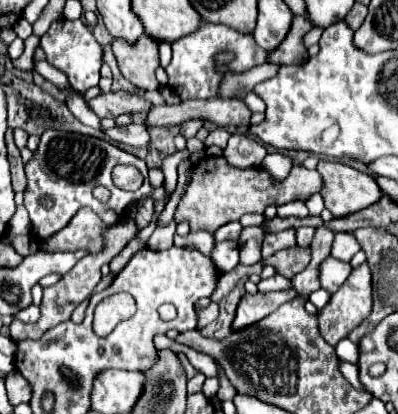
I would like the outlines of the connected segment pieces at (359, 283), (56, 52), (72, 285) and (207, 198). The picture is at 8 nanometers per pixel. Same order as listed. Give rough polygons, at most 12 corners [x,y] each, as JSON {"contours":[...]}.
{"contours":[[[351,270],[319,316],[335,346],[371,312],[371,272]],[[57,20],[41,48],[83,94],[103,52],[81,20]],[[97,254],[43,288],[39,320],[11,324],[11,338],[39,338],[69,320],[101,280]],[[201,160],[175,220],[213,232],[269,204],[321,192],[317,170],[281,184],[259,168]]]}

